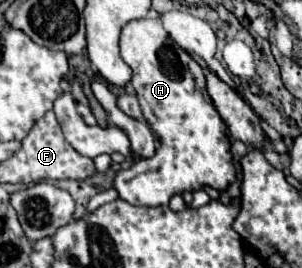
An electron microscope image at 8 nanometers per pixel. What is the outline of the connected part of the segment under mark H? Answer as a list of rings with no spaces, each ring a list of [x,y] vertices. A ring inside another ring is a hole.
[[[145,17],[129,21],[121,33],[121,57],[133,69],[131,83],[141,103],[141,111],[157,137],[161,137],[161,147],[151,159],[141,159],[131,165],[131,169],[121,169],[115,175],[113,189],[119,193],[119,199],[137,207],[157,207],[167,205],[171,195],[193,191],[203,185],[211,185],[219,191],[227,189],[227,185],[235,181],[235,169],[231,165],[231,153],[227,143],[227,127],[215,111],[209,93],[205,91],[203,69],[175,41],[169,41],[169,33],[165,31],[161,19]]]

